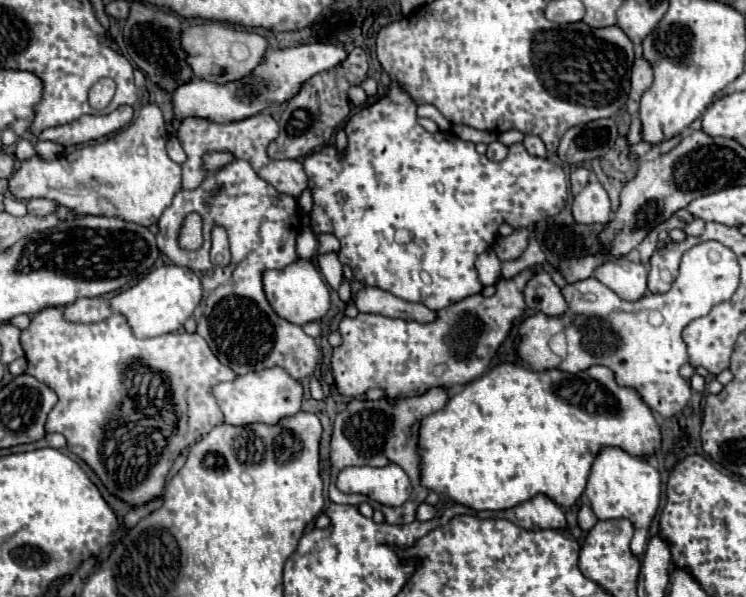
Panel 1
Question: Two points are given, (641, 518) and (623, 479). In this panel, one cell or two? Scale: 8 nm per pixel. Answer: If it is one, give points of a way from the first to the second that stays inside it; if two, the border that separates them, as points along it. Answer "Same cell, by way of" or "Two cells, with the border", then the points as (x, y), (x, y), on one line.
Same cell, by way of (651, 504), (644, 484)

